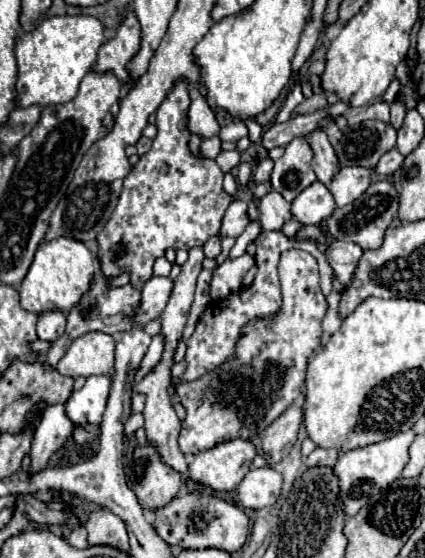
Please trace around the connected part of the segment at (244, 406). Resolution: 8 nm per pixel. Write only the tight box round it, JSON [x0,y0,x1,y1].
[174,251,328,455]

